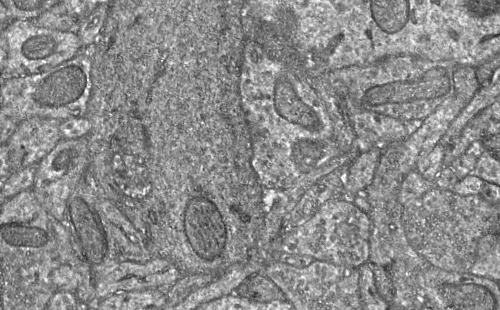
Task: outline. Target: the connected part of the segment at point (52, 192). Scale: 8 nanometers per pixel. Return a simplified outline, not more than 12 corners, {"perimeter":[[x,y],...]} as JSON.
{"perimeter":[[87,138],[61,139],[37,164],[37,201],[62,221],[88,169]]}

